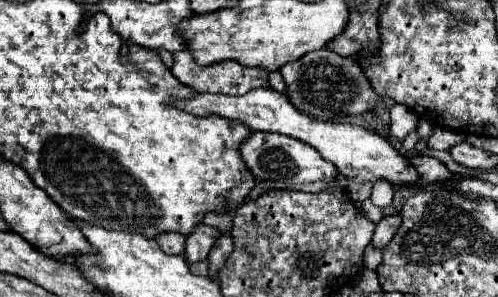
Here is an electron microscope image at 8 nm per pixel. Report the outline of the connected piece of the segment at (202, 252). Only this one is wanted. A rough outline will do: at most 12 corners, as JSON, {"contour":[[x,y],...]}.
{"contour":[[199,225],[185,245],[189,263],[207,259],[221,231]]}

